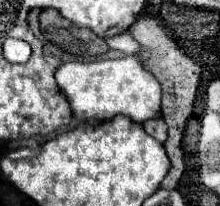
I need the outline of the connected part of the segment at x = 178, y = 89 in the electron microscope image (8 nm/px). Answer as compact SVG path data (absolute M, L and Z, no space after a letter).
M142 16L141 20L131 28L133 36L143 44L143 52L141 52L141 64L143 68L147 68L161 84L163 88L163 102L161 102L161 116L169 128L169 138L165 140L165 150L171 158L171 170L167 174L167 178L161 182L161 188L165 190L173 190L179 184L179 178L183 174L183 152L181 152L181 138L183 138L183 128L187 118L193 112L193 104L195 104L195 96L197 96L197 88L199 88L199 76L201 76L201 66L191 60L167 34L165 30L148 16Z

